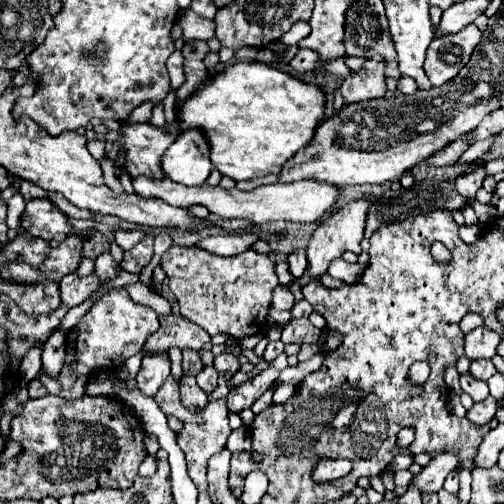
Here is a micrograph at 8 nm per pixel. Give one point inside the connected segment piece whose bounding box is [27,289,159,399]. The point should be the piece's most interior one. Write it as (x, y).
(115, 328)

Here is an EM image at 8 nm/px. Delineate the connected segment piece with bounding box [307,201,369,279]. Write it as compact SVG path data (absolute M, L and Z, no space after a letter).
M355 201L349 205L343 205L339 211L335 211L333 215L329 215L325 221L319 223L319 227L315 229L309 247L307 247L307 261L309 261L309 279L317 279L319 275L327 273L329 265L333 259L341 257L343 251L361 251L361 239L363 239L363 229L365 229L365 217L367 217L367 209L369 203L367 201Z

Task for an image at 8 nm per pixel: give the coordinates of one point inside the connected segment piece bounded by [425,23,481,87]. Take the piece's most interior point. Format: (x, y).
(447, 54)

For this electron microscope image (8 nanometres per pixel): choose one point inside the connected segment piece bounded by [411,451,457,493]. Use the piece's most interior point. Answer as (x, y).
(430, 480)

